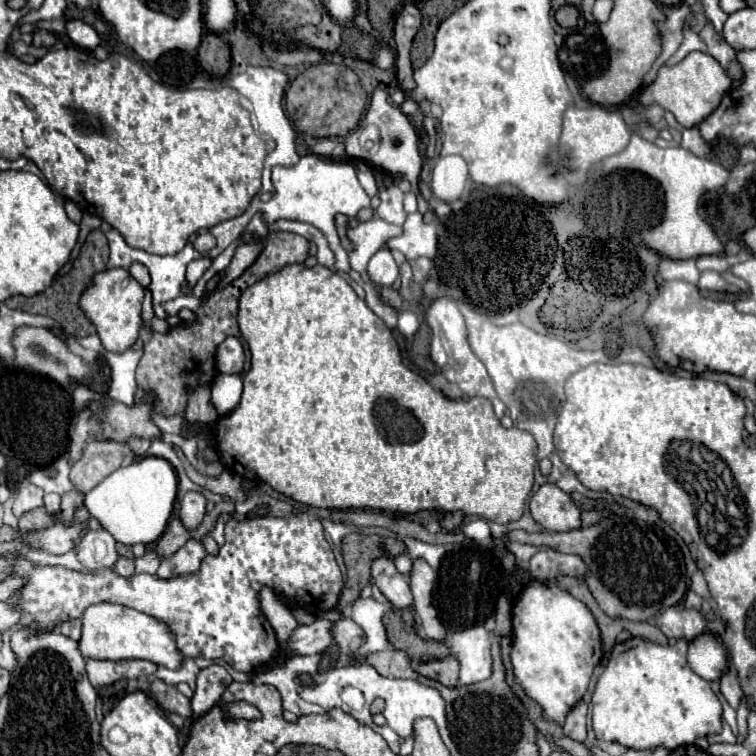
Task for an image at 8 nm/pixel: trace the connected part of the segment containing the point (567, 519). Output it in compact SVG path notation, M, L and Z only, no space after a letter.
M544 484L532 496L530 512L548 532L568 532L580 528L580 510L572 498L554 484Z

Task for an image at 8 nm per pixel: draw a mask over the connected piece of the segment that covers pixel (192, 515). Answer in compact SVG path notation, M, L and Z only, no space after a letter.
M188 492L180 502L180 520L186 528L194 530L202 524L206 514L206 498L202 492Z

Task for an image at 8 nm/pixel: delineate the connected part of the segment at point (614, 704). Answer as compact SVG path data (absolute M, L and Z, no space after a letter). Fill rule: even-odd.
M630 638L612 648L612 656L592 694L592 726L598 740L618 742L634 750L654 750L666 746L670 750L692 744L696 738L722 732L722 704L708 680L694 674L686 662L688 640L678 638L672 644L660 646L642 638Z

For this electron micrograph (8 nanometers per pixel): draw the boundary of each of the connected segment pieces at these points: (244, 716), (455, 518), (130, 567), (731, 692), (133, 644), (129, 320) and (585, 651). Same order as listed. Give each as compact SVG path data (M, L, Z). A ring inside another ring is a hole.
M230 702L222 706L226 720L258 720L260 710L248 702Z
M460 512L444 514L444 516L440 518L440 526L442 526L446 532L456 532L456 530L462 528L462 524L464 524L464 514L460 514Z
M119 557L118 560L115 562L114 570L120 574L130 576L134 573L134 560L131 558L126 557Z
M726 672L722 678L720 678L720 692L726 696L726 700L730 702L732 708L738 708L740 706L740 700L742 700L742 688L738 684L738 678L730 672Z
M100 602L90 606L84 612L82 618L82 640L80 640L80 652L84 658L94 658L94 660L150 660L158 666L164 666L168 670L178 670L182 666L184 654L176 646L176 636L172 630L134 608L126 608L120 604L110 604L110 602Z
M106 268L92 276L92 284L80 296L80 308L94 324L98 338L106 350L122 354L134 346L138 330L142 326L142 298L144 288L130 276L126 268Z
M526 588L512 610L514 680L544 712L544 718L564 726L568 712L588 690L594 666L602 658L600 630L592 612L560 588Z

